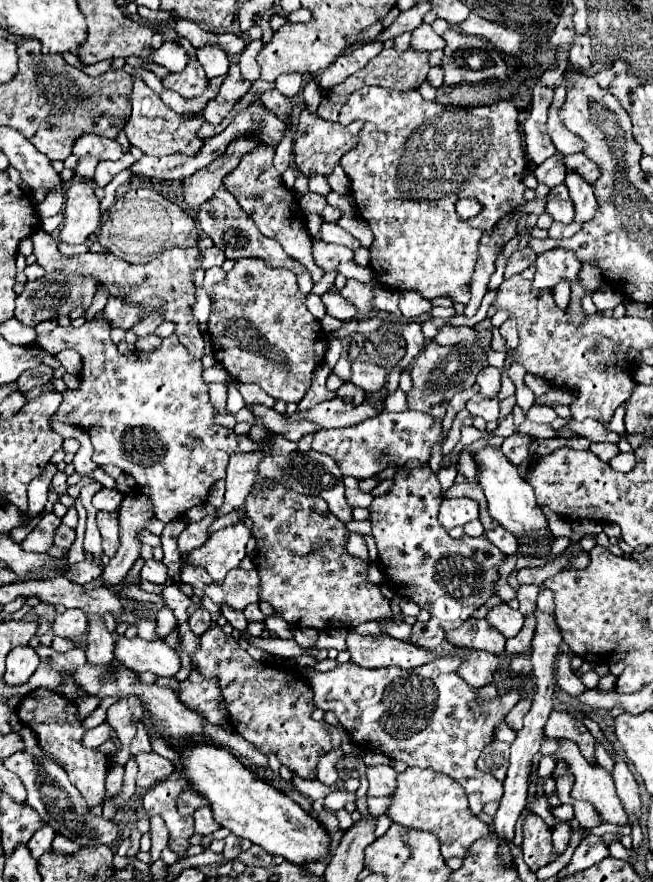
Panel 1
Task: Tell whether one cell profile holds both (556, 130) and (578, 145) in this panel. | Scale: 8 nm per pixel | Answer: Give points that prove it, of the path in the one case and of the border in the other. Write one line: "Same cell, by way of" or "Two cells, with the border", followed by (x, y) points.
Same cell, by way of (566, 142)

